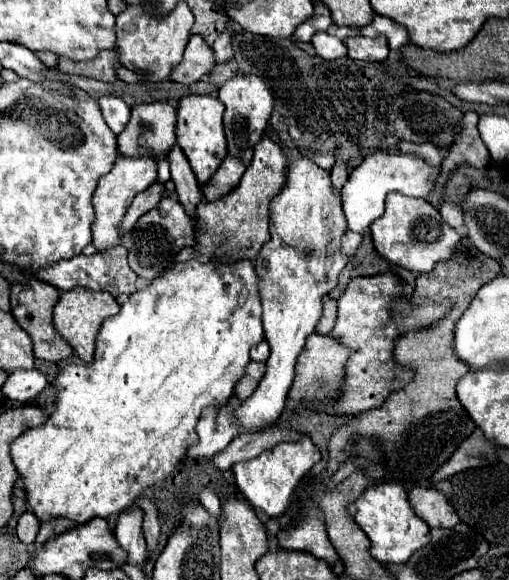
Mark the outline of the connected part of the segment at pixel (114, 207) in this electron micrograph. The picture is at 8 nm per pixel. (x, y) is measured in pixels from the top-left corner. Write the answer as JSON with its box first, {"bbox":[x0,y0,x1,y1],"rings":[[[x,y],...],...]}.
{"bbox":[92,149,158,251],"rings":[[[146,149],[138,157],[126,157],[118,153],[112,171],[100,177],[98,187],[94,191],[94,199],[92,199],[94,209],[96,209],[96,221],[92,225],[92,237],[94,237],[92,243],[96,245],[98,251],[110,249],[120,243],[122,237],[116,233],[116,225],[120,223],[120,217],[124,217],[124,209],[128,209],[128,205],[138,193],[146,191],[152,183],[156,183],[156,177],[158,177],[158,157],[150,149]]]}

